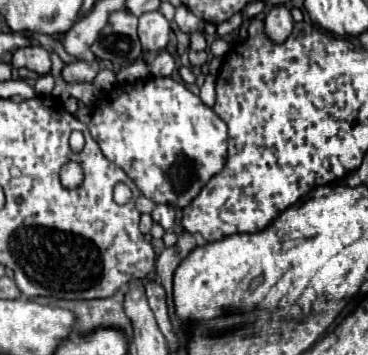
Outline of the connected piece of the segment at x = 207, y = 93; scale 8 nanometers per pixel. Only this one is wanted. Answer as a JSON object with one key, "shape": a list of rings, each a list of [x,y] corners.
{"shape":[[[208,74],[208,76],[206,76],[206,82],[204,82],[204,86],[200,88],[200,98],[202,98],[202,102],[204,102],[204,104],[208,104],[208,106],[212,106],[212,104],[216,102],[214,84],[216,84],[216,78],[214,78],[212,74]]]}

